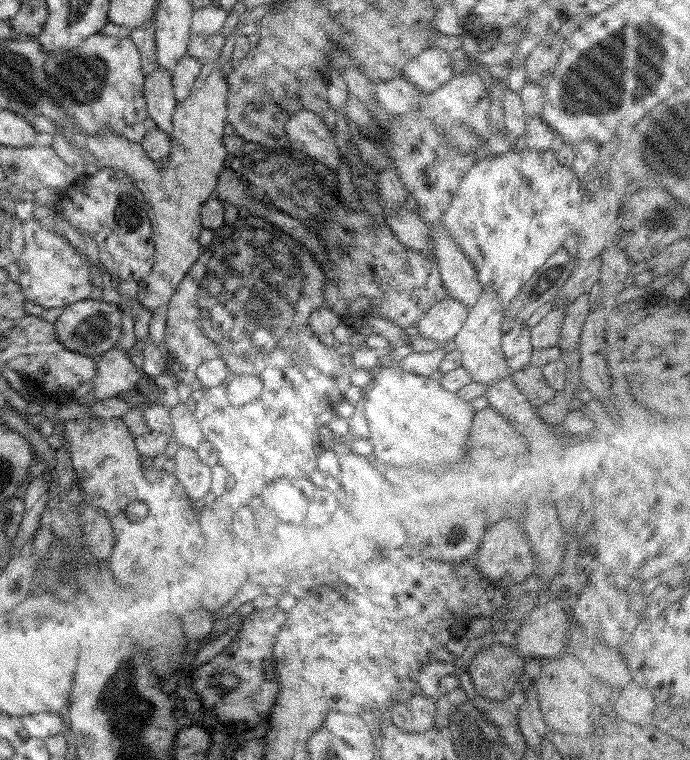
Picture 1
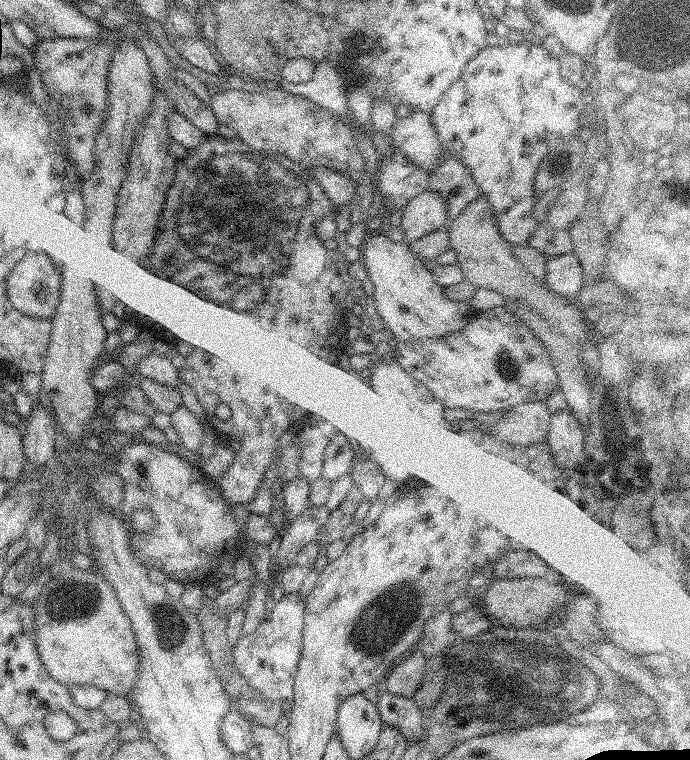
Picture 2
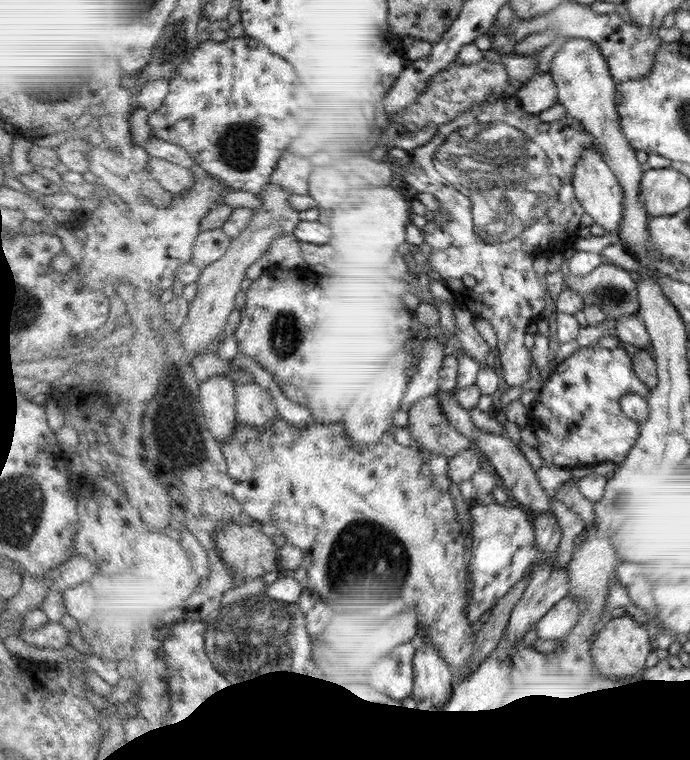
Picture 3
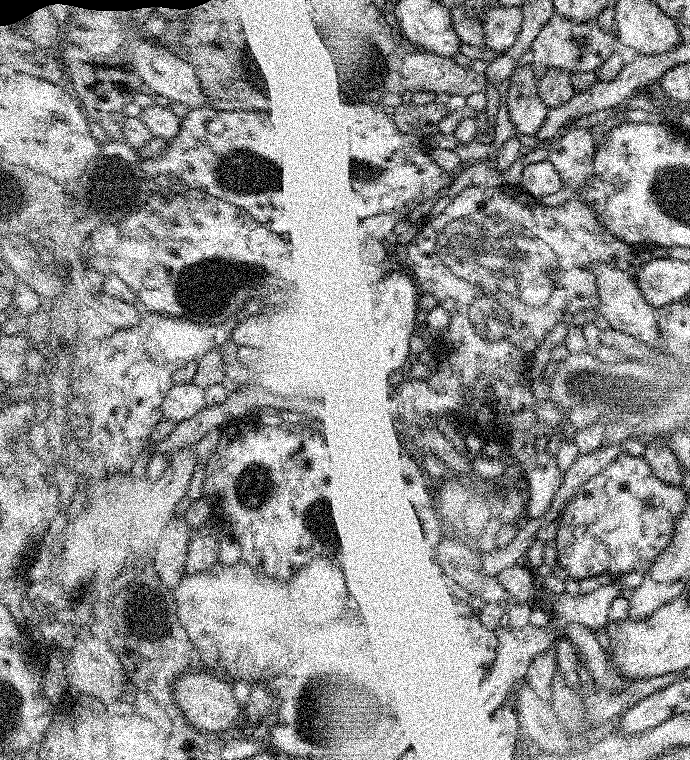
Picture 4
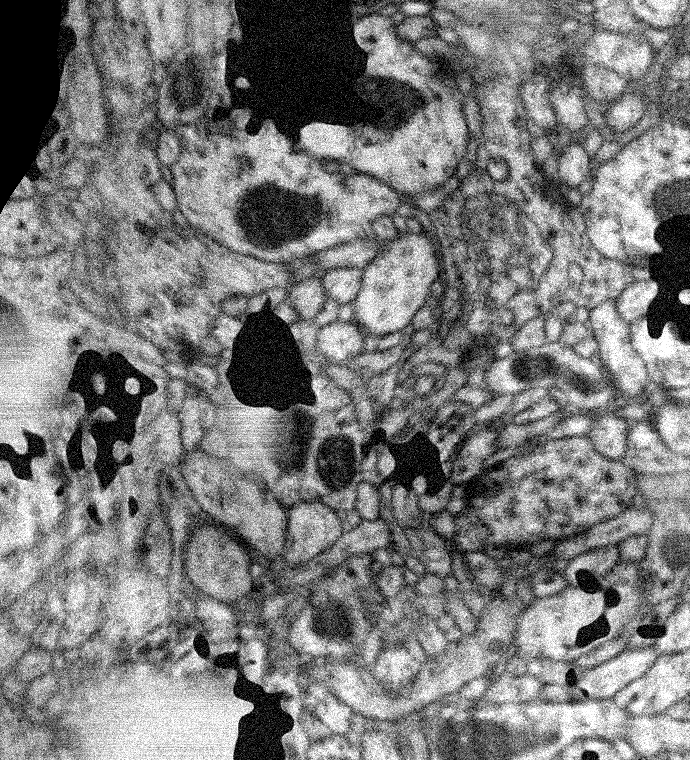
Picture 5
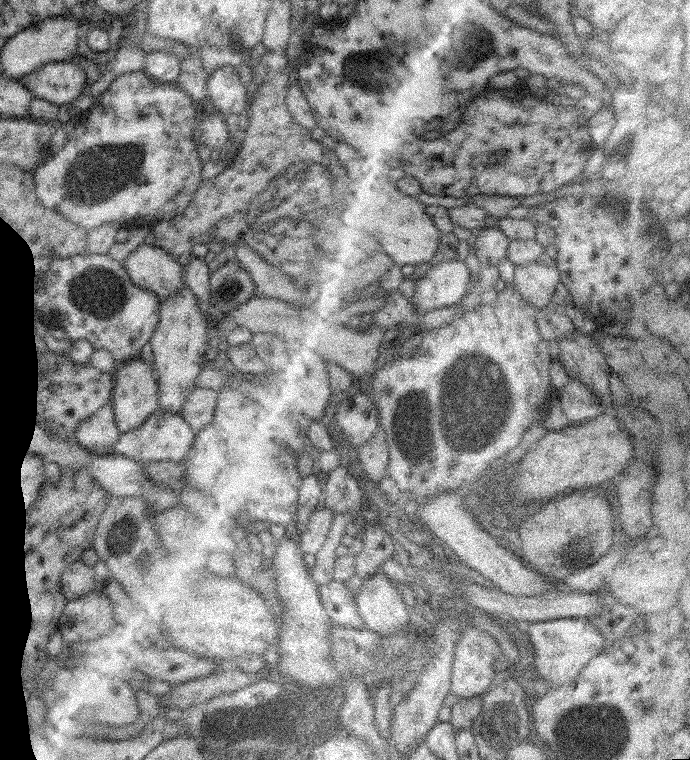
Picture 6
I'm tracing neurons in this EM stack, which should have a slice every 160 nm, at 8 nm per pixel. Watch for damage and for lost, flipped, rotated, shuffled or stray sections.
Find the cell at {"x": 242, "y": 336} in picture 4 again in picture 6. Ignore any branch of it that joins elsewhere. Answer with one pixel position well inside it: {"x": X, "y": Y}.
{"x": 491, "y": 247}

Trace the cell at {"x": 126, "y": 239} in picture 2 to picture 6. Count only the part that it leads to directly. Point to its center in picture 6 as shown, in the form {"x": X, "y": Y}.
{"x": 178, "y": 342}

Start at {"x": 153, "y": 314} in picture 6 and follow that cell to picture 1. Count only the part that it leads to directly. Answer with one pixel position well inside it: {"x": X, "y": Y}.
{"x": 55, "y": 374}

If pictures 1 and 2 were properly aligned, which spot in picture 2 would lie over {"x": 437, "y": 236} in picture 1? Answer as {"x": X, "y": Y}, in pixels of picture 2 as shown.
{"x": 427, "y": 119}

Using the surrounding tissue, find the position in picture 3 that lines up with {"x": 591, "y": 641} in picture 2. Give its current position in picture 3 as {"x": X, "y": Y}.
{"x": 206, "y": 600}

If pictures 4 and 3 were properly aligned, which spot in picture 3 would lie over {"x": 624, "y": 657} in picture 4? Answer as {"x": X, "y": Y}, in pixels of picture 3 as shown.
{"x": 592, "y": 543}

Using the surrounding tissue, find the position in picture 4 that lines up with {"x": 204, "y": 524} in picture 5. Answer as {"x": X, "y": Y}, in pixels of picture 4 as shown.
{"x": 185, "y": 649}

